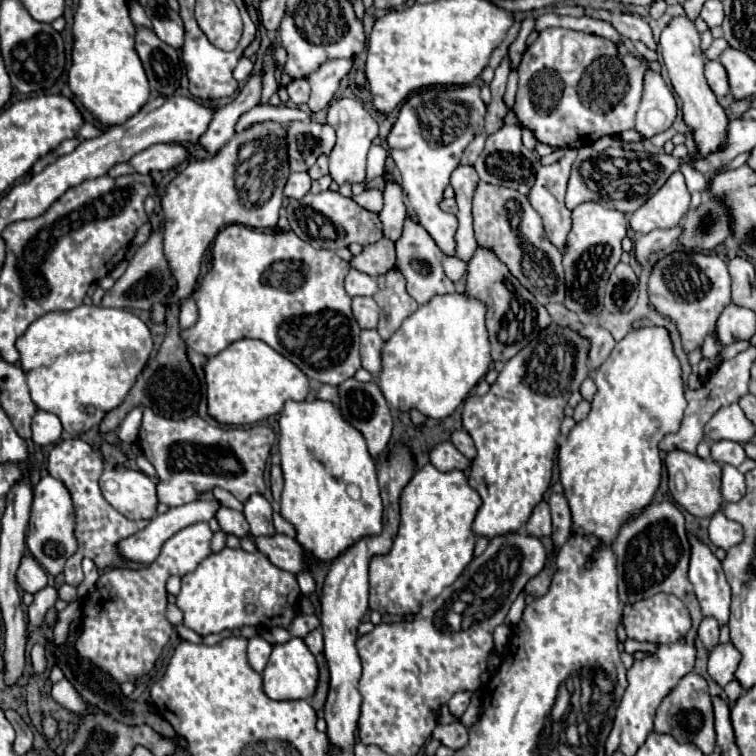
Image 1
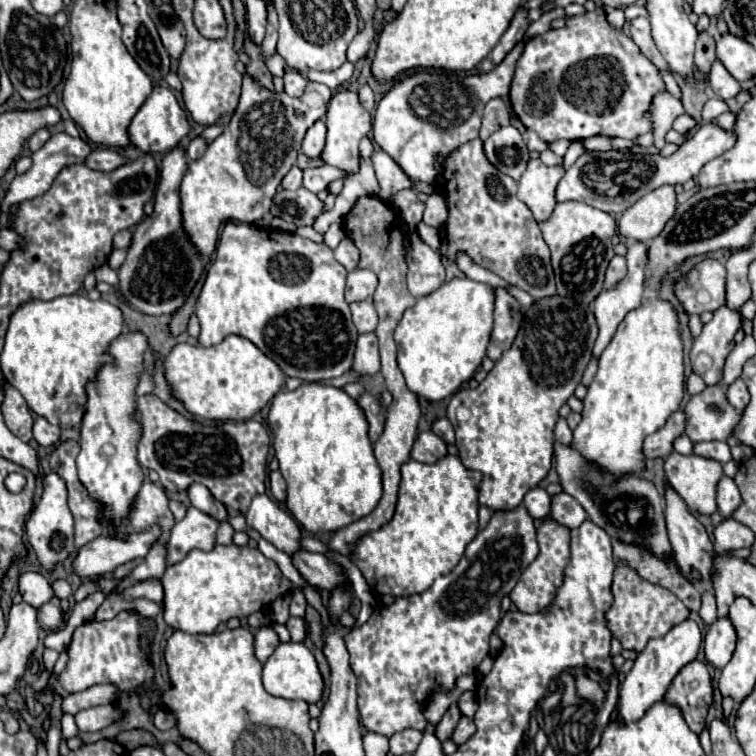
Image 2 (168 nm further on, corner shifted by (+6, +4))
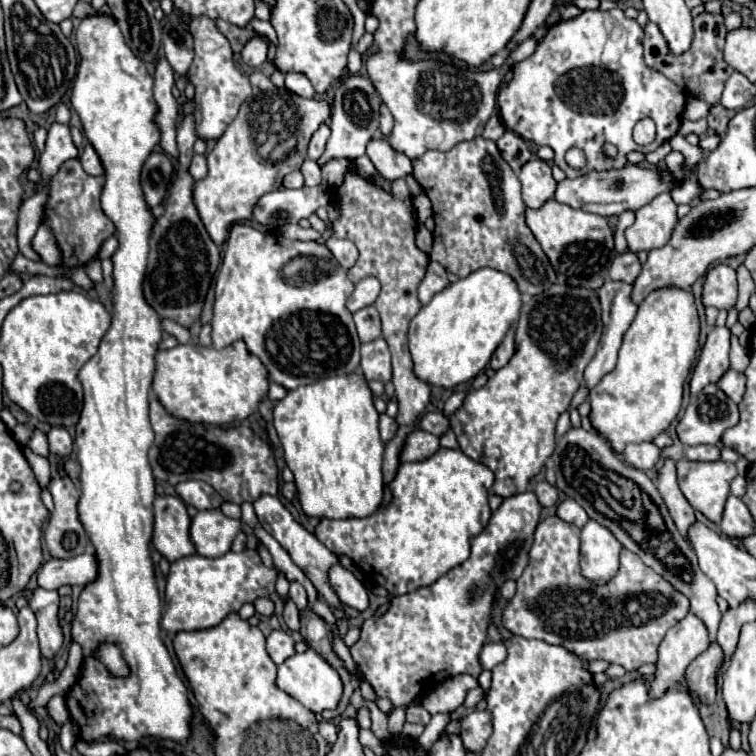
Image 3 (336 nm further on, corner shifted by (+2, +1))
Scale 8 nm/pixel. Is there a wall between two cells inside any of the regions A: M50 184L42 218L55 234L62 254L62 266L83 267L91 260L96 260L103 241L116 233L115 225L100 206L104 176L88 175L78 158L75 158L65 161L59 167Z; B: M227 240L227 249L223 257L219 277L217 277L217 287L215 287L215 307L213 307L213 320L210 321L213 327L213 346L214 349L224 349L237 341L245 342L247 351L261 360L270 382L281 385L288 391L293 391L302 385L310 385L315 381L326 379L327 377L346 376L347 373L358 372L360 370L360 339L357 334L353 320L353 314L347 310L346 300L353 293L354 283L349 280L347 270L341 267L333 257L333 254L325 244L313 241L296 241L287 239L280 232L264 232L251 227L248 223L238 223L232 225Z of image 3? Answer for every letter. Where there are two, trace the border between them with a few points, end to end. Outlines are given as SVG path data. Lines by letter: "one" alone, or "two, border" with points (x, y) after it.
A: one
B: one

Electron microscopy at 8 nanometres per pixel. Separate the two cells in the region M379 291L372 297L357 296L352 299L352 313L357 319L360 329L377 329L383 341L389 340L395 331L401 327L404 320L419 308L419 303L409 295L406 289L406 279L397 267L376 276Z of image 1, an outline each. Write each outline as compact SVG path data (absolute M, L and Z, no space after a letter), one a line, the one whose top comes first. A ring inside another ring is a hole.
M397 267L376 276L376 279L379 291L372 296L380 308L376 329L383 341L387 341L420 305L407 292L406 279Z
M357 296L353 298L352 313L362 331L378 327L380 308L373 297Z

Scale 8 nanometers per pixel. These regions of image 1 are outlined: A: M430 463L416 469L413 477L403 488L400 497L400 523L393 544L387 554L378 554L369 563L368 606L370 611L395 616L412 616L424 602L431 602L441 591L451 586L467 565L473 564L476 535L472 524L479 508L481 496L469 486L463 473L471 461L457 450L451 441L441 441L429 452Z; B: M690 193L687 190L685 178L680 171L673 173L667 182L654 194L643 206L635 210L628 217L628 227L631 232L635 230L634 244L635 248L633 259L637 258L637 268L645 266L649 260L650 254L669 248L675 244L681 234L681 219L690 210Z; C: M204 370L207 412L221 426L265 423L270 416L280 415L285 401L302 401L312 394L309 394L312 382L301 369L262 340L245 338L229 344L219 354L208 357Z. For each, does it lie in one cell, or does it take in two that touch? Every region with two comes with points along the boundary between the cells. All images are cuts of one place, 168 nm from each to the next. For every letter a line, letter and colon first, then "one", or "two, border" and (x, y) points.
A: two, border (430, 463), (440, 471), (451, 469), (460, 469), (462, 471)
B: two, border (679, 225), (666, 229), (656, 228), (635, 236)
C: one

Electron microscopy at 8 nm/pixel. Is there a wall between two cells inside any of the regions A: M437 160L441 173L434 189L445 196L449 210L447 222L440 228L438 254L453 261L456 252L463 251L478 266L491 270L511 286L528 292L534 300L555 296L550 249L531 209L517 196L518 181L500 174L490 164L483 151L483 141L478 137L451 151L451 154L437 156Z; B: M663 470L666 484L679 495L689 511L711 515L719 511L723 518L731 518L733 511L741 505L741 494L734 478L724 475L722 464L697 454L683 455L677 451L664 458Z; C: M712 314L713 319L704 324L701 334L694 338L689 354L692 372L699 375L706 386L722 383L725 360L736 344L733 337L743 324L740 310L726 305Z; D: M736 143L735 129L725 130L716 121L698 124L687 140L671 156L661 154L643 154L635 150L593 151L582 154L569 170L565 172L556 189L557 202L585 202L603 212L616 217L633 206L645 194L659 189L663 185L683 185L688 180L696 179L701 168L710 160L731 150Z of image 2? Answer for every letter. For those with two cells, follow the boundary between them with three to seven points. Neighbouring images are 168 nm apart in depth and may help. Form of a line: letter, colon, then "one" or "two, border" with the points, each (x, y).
A: one
B: two, border (724, 475), (718, 480), (715, 489), (715, 500), (718, 509)
C: one
D: one

